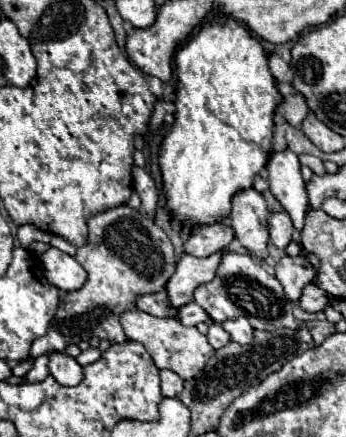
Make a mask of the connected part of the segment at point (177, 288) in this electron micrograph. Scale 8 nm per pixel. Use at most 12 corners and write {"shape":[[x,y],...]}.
{"shape":[[223,252],[207,258],[183,254],[167,282],[175,308],[193,300],[195,288],[215,278]]}

